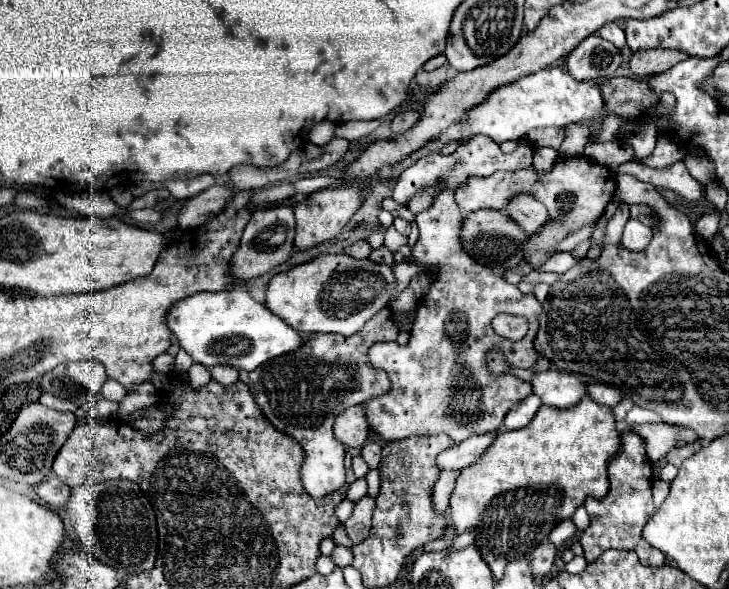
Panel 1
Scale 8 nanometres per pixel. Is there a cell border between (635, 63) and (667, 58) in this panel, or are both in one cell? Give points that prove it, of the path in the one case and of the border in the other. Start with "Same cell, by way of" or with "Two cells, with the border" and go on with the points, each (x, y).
Same cell, by way of (651, 66)

